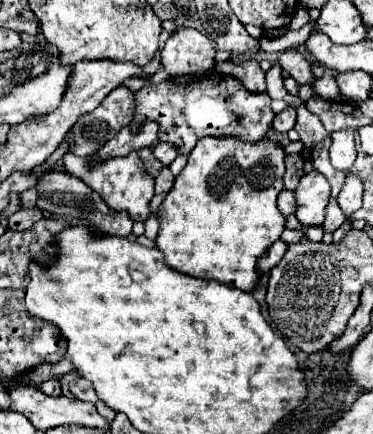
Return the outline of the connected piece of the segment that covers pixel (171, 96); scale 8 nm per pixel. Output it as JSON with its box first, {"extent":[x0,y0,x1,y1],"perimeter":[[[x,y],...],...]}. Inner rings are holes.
{"extent":[132,74,274,154],"perimeter":[[[190,74],[184,78],[170,78],[158,86],[144,86],[136,92],[136,118],[132,128],[136,130],[144,120],[156,120],[160,124],[158,138],[178,146],[182,154],[190,154],[202,136],[238,136],[246,142],[264,138],[270,130],[274,112],[270,108],[272,98],[268,92],[250,92],[234,76],[222,74]]]}

